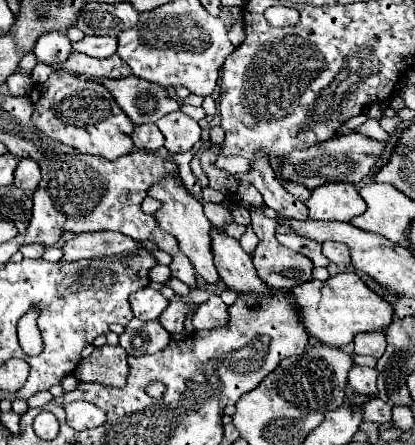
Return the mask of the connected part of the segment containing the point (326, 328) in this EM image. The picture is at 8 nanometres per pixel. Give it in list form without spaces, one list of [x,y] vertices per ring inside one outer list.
[[[340,272],[324,282],[308,280],[296,286],[292,294],[292,304],[298,308],[300,320],[308,334],[334,348],[346,348],[360,332],[384,332],[394,318],[392,304],[370,290],[354,272]]]

